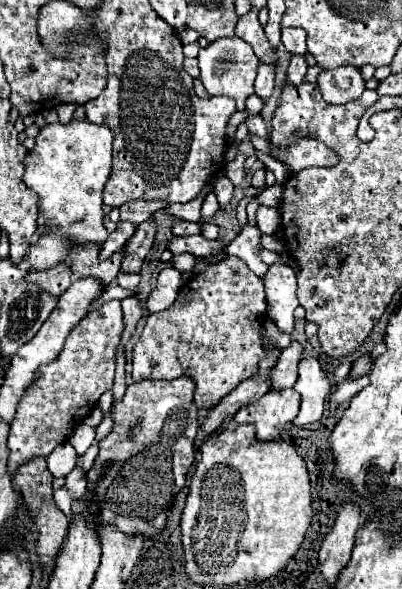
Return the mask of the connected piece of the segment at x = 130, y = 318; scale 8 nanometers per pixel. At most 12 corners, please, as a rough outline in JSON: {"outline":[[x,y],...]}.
{"outline":[[137,296],[121,300],[123,304],[123,352],[131,340],[143,306]]}

